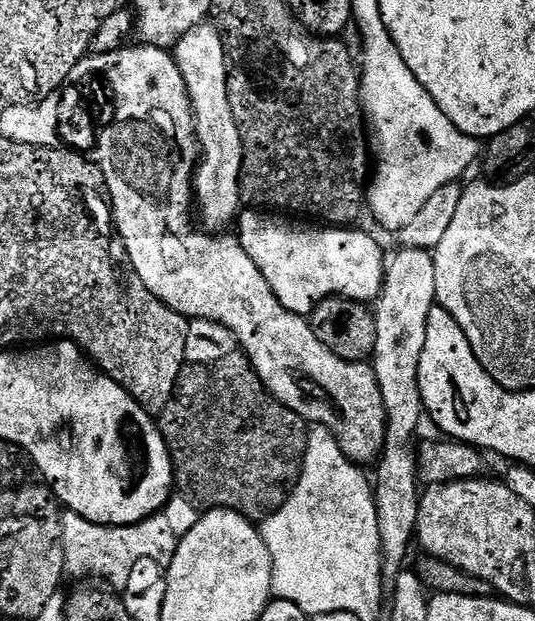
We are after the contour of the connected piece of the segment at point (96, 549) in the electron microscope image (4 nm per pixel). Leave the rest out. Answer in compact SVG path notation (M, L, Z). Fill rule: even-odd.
M159 512L131 526L101 526L84 520L84 516L79 514L63 513L61 543L66 574L69 577L82 578L78 580L101 580L115 591L121 592L128 584L128 575L132 573L132 564L136 564L136 560L147 558L156 560L163 568L169 567L170 561L174 559L180 534L179 531L174 531L173 524L166 516Z

